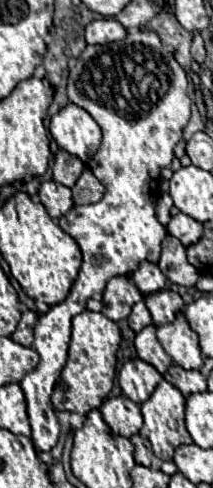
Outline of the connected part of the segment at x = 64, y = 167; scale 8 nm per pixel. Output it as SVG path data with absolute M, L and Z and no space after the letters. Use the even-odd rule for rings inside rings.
M59 151L55 157L55 167L53 167L53 181L61 183L65 187L73 187L83 173L85 163L79 161L77 157L69 155L67 151Z

